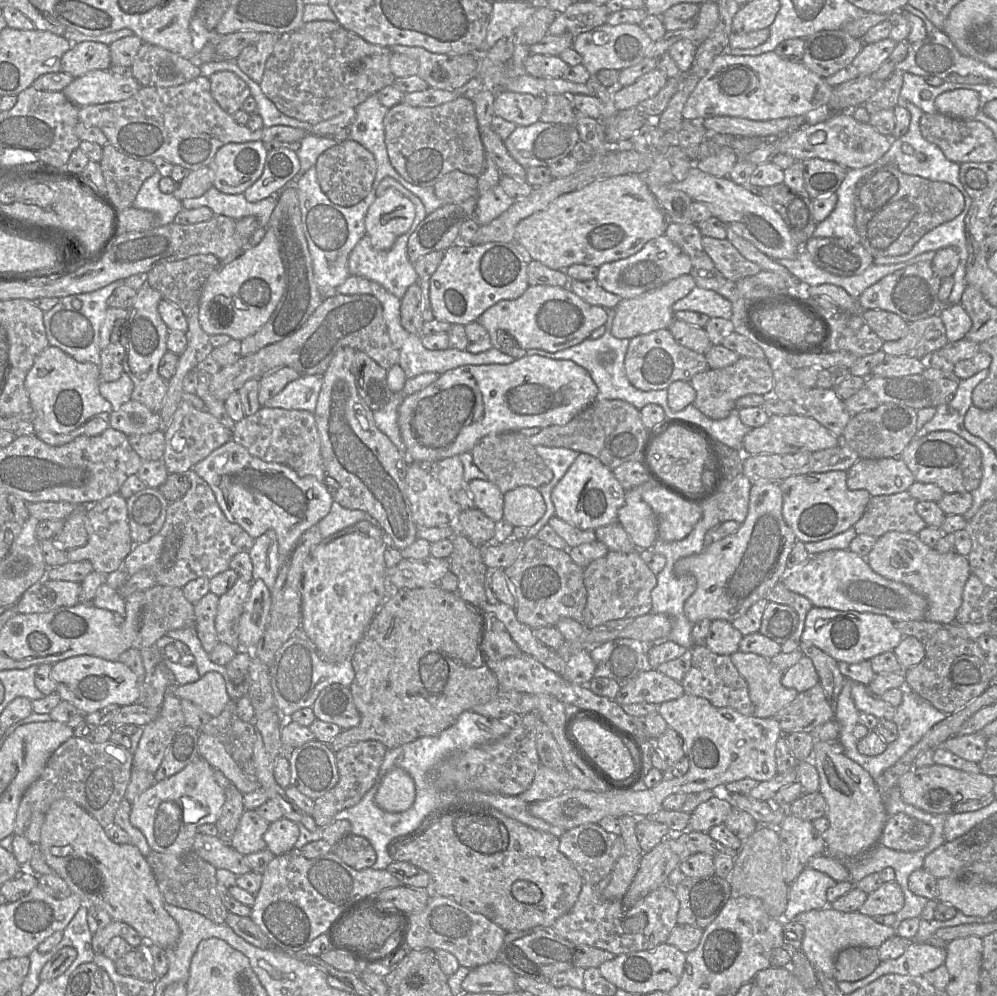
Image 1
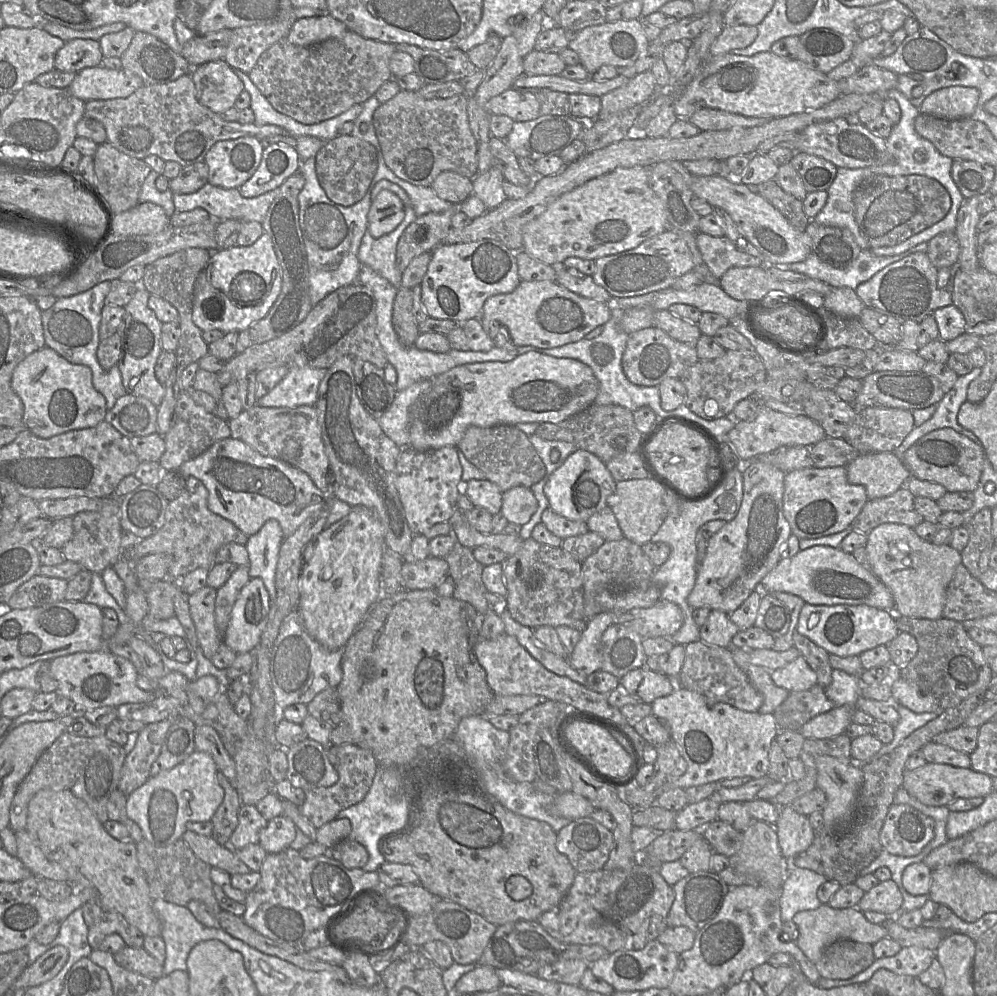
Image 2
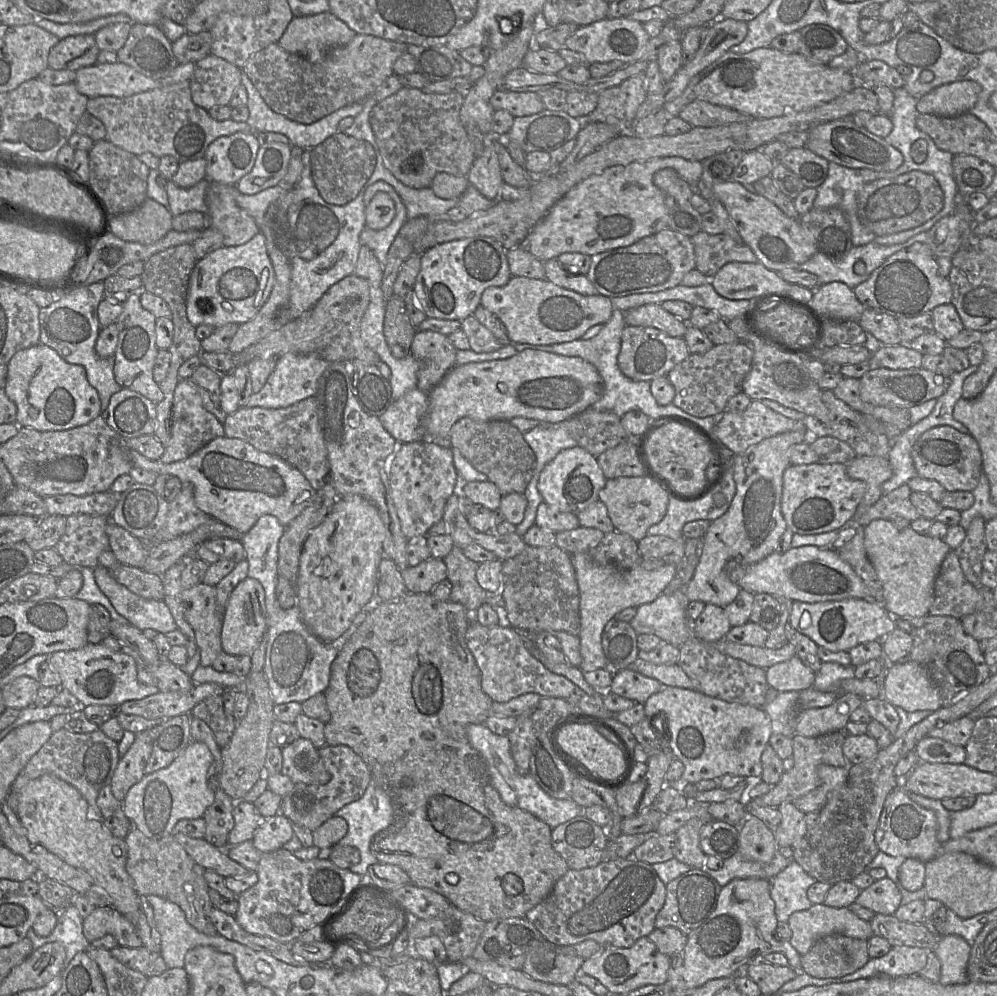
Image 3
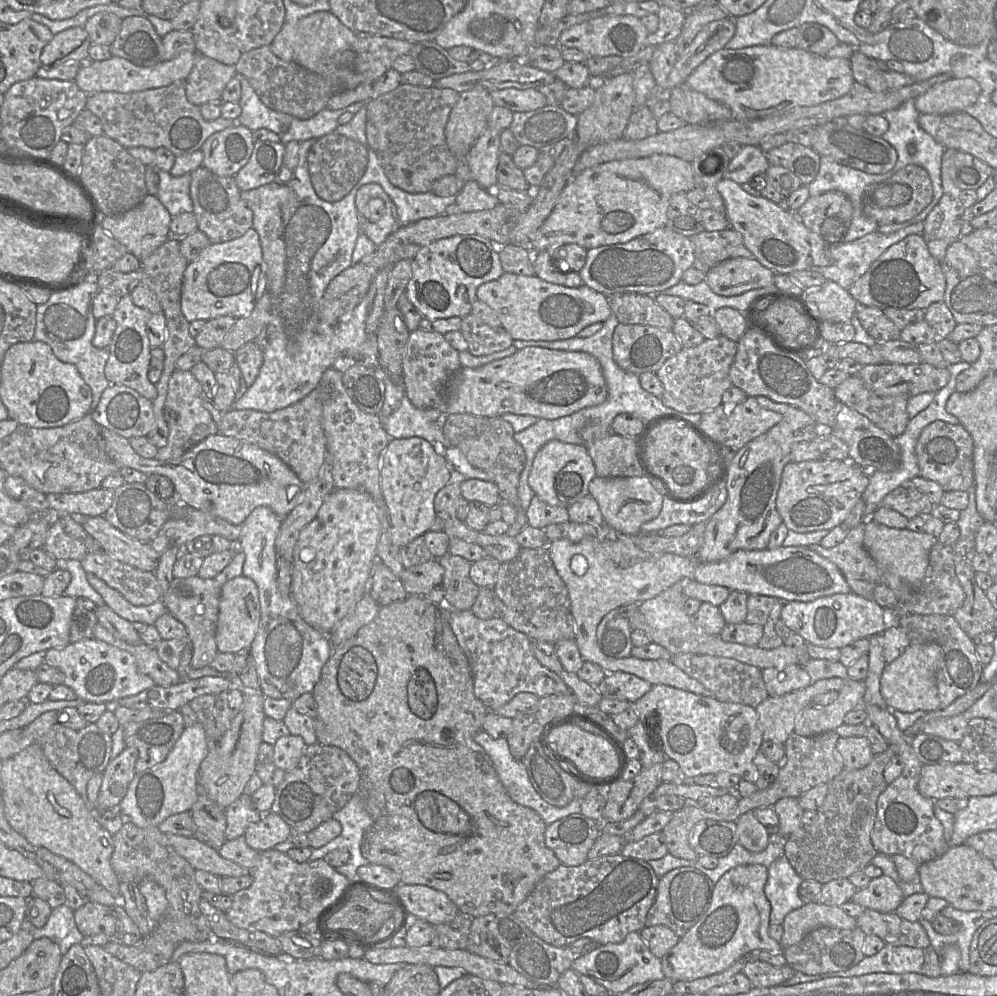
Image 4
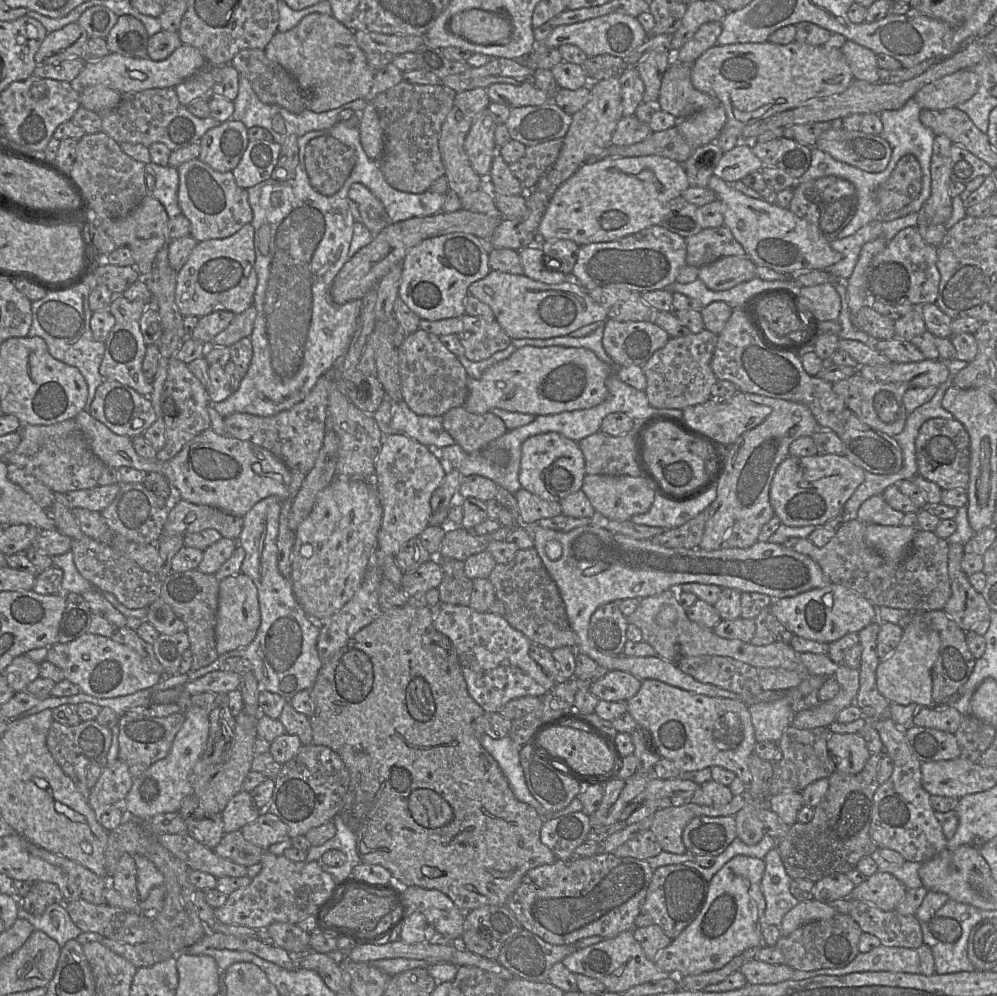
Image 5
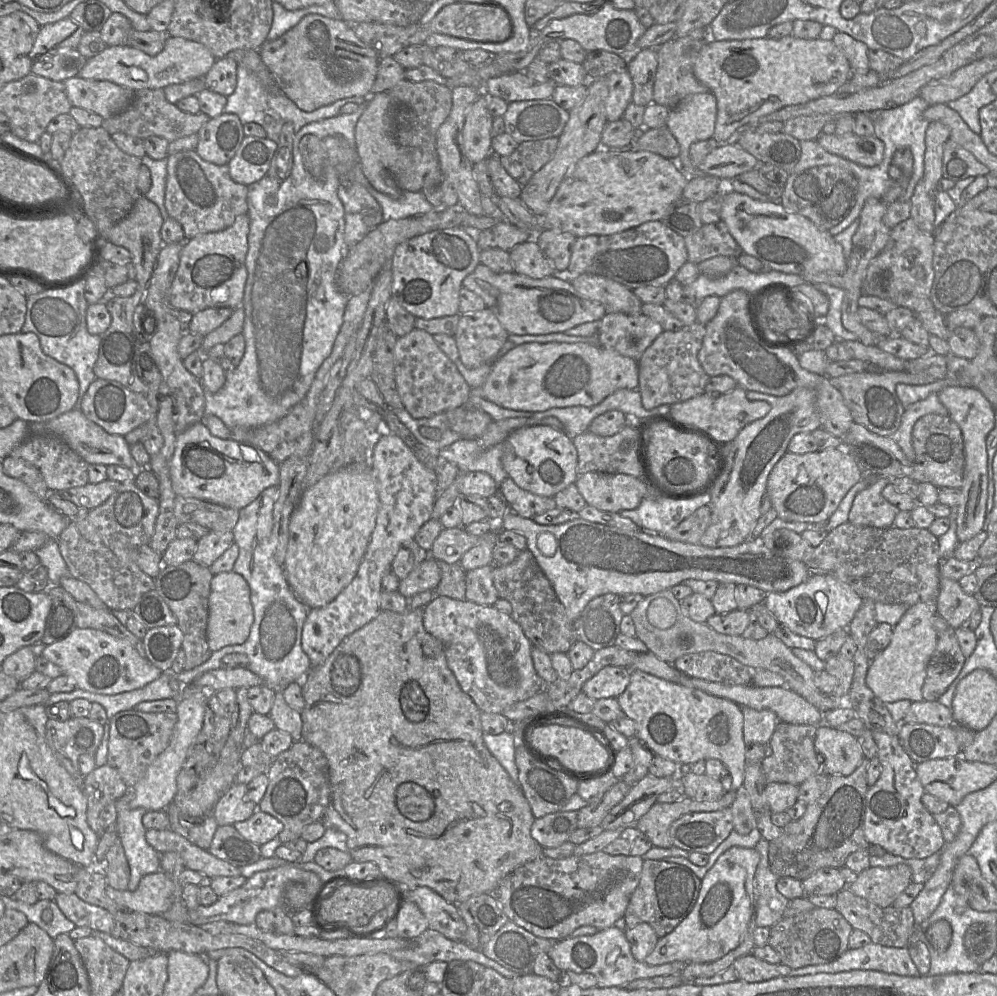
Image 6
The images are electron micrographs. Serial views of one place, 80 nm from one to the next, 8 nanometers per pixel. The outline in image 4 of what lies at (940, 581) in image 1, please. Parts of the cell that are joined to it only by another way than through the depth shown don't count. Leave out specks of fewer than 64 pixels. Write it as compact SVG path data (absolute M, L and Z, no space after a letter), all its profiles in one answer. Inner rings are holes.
M867 518L864 524L865 549L877 564L887 585L893 590L902 590L903 586L919 586L926 575L930 550L939 541L938 538L908 528L890 528L871 518Z

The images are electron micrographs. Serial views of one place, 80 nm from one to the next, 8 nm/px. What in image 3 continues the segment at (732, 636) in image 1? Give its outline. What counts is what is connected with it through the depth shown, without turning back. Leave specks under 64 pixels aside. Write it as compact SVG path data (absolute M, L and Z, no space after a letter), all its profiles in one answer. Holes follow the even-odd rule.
M710 603L705 605L701 615L694 620L694 634L708 643L723 640L731 627L724 609Z

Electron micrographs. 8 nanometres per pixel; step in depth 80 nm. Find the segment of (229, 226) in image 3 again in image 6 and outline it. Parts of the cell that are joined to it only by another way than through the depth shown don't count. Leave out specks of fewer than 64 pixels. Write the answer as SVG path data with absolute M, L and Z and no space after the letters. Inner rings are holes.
M194 150L168 155L165 208L183 227L185 238L217 232L231 226L241 214L248 214L248 185L235 182L227 165L203 160Z

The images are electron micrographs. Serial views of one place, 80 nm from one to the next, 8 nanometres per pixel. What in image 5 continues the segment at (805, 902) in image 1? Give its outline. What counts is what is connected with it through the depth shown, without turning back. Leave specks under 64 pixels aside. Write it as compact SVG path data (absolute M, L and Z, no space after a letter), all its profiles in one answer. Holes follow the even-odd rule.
M771 849L763 861L765 871L761 880L761 890L766 901L764 922L766 926L780 927L785 914L799 901L790 892L793 879L787 874L777 849Z

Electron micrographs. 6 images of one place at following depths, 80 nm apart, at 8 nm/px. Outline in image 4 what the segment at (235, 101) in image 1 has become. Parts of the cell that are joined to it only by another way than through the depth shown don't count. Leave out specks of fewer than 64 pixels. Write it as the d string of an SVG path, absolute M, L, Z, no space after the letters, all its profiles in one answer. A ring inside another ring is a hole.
M197 54L192 71L185 79L186 97L194 105L223 102L222 93L228 82L237 75L234 65L225 65Z

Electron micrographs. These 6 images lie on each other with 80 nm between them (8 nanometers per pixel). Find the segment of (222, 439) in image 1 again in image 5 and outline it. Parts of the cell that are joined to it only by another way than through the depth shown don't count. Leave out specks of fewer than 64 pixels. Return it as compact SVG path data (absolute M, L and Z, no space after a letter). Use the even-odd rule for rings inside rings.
M177 357L169 359L168 374L161 396L161 409L165 423L166 444L156 454L156 459L168 461L191 441L194 437L207 429L211 429L208 414L210 398L206 388L199 379L188 369L187 364Z

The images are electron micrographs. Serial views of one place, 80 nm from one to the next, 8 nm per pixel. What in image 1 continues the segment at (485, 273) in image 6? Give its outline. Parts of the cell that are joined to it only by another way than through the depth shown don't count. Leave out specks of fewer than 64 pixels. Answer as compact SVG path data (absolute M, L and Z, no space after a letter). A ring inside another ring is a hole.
M529 285L520 297L497 302L483 312L477 321L487 332L506 331L522 349L554 353L580 344L594 330L604 326L607 320L606 308L585 302L569 287Z

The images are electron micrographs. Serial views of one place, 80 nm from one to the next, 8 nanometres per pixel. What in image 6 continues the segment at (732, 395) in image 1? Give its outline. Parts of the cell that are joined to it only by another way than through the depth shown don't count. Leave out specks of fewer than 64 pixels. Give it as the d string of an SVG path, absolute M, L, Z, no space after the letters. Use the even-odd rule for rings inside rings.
M695 322L679 331L663 331L645 350L638 360L638 391L646 410L684 402L704 393L710 378L698 359L704 335L705 326Z

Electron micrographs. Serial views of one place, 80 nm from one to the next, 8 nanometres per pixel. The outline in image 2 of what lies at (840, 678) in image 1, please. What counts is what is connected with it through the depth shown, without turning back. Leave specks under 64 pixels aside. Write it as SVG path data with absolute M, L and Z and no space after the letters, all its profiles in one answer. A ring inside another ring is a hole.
M798 632L793 634L793 641L794 647L799 650L811 669L816 673L817 684L823 689L828 687L832 682L833 671L829 661L830 654Z

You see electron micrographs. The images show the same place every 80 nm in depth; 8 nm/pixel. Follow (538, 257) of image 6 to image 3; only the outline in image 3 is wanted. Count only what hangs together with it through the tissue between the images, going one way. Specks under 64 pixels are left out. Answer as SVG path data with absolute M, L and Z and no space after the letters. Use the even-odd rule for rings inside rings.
M556 259L544 262L546 280L585 296L598 294L596 288L585 275L564 268Z

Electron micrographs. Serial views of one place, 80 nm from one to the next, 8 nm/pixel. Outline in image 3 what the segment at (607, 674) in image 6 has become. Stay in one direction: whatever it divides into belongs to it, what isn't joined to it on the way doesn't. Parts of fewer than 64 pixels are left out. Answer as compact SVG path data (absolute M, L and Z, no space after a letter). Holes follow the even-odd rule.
M626 668L614 672L609 691L644 704L652 694L659 692L666 686L657 679Z

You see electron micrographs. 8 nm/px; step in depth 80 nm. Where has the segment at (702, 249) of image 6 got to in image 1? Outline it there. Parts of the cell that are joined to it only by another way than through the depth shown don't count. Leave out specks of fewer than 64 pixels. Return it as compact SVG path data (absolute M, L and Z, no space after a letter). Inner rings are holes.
M702 236L701 244L715 267L730 281L737 282L761 271L757 264L743 257L727 238Z

